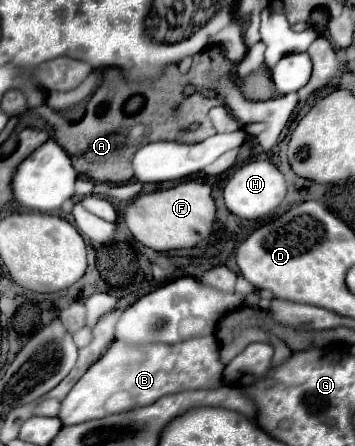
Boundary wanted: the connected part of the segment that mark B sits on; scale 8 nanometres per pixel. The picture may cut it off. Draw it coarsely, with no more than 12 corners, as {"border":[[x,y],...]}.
{"border":[[214,336],[112,342],[62,400],[70,426],[222,386]]}

